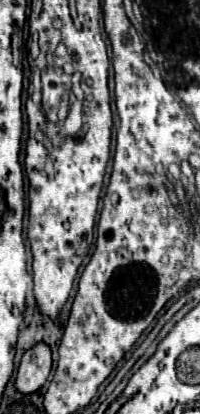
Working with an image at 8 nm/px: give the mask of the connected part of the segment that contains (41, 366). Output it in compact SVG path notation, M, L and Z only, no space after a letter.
M45 341L35 343L25 351L19 371L17 371L17 389L21 393L33 393L47 381L51 373L51 347Z

